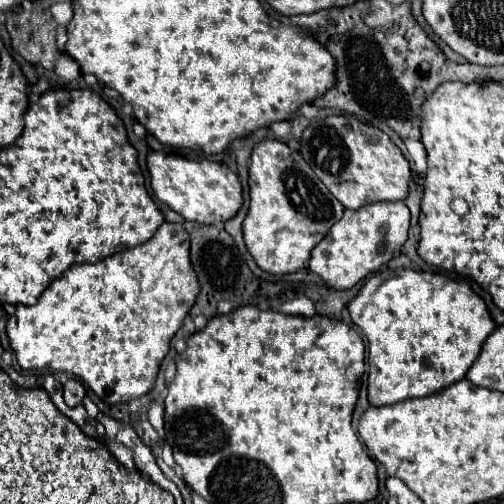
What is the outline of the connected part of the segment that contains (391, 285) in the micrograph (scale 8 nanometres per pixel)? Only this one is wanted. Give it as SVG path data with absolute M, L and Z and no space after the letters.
M406 268L382 270L366 280L358 296L348 302L352 322L368 338L368 400L372 406L396 404L408 398L422 398L434 394L458 380L462 380L476 360L484 340L496 328L488 314L484 300L464 280L454 280L444 274L416 272Z

